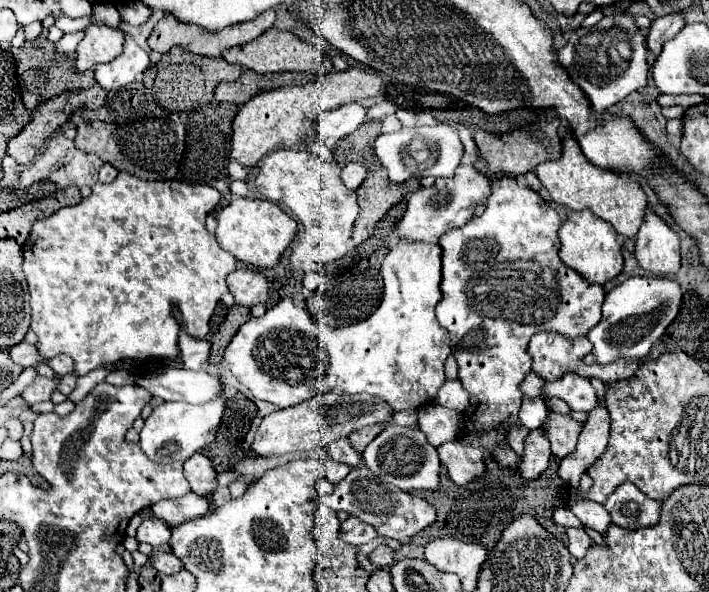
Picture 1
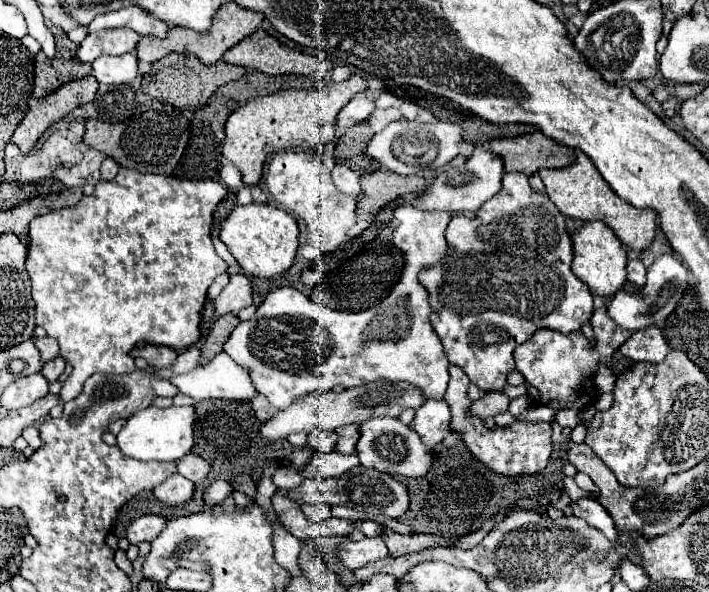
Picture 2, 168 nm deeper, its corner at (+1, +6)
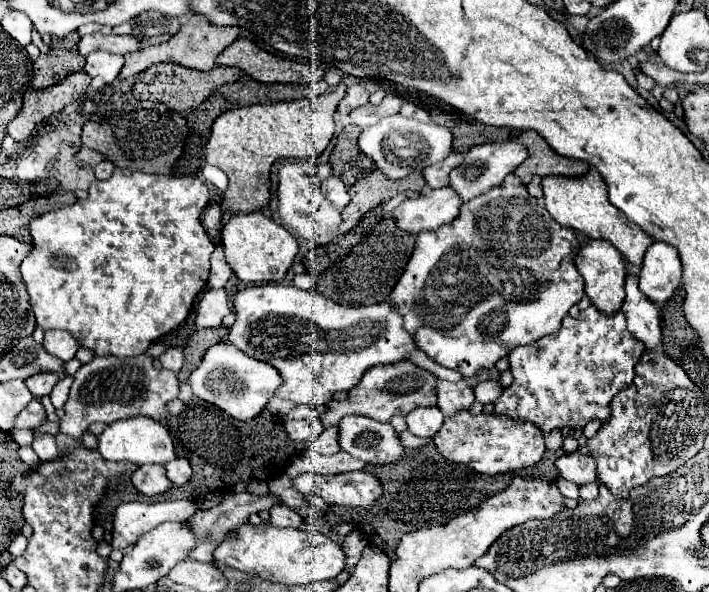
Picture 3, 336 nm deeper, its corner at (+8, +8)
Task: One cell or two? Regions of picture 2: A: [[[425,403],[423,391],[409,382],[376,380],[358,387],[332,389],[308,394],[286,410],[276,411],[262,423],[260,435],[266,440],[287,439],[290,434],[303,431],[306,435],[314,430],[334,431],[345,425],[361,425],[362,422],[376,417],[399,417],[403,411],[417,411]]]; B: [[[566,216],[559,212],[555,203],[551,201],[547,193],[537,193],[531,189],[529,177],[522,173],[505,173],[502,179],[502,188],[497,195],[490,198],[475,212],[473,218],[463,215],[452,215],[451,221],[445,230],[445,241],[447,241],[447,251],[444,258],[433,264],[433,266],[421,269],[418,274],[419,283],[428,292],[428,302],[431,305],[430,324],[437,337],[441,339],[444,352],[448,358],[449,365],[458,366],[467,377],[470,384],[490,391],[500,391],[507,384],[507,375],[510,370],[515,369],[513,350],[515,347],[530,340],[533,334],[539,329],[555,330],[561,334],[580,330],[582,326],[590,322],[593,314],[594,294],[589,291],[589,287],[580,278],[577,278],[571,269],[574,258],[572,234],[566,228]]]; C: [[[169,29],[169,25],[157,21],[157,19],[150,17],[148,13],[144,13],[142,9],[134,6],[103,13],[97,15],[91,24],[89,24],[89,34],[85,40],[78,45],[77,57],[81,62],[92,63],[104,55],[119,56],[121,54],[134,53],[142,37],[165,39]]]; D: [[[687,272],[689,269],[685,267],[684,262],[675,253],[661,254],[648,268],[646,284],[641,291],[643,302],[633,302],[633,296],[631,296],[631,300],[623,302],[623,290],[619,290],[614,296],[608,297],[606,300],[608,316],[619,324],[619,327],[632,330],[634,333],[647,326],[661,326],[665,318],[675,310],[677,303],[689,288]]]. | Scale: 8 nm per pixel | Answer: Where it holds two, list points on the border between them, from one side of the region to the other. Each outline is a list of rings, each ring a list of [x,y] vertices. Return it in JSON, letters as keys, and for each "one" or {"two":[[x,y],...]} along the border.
{"A":"one","B":"one","C":{"two":[[89,33],[102,28],[129,28],[142,36]]},"D":"one"}

